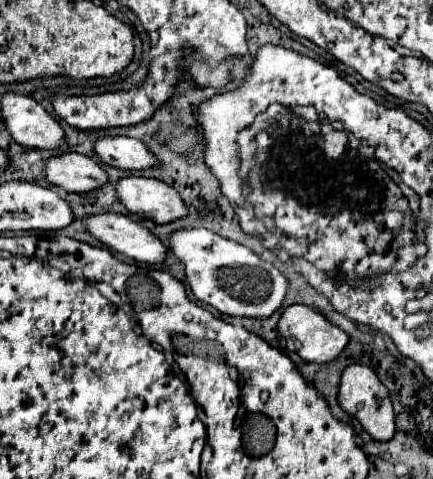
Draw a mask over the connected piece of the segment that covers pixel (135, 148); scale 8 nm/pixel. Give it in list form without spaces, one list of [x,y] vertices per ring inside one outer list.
[[[105,136],[95,142],[99,158],[121,170],[147,170],[159,166],[155,154],[139,140],[125,136]]]

